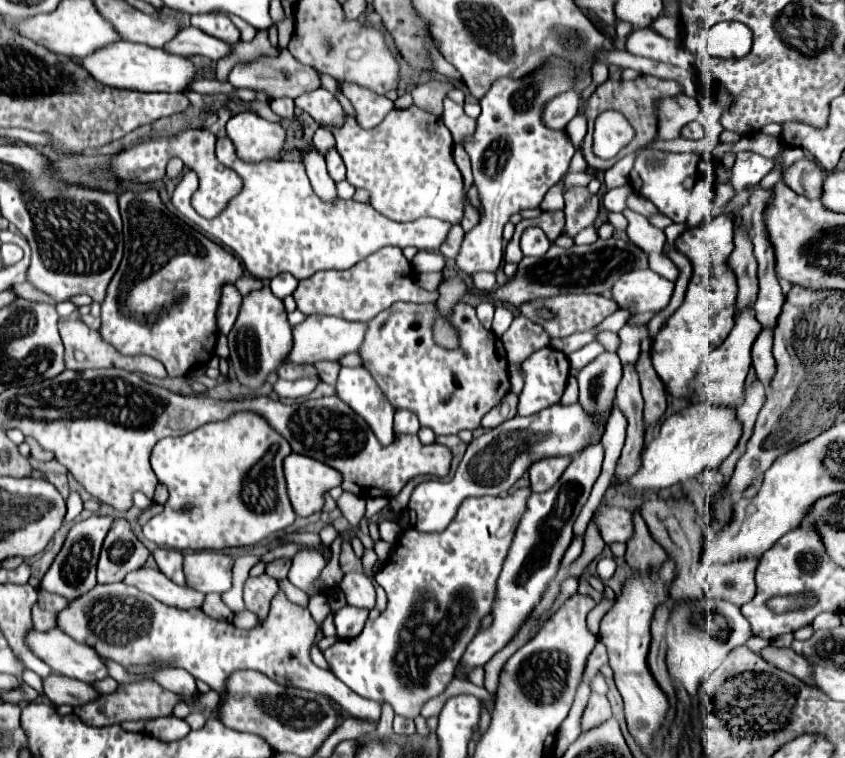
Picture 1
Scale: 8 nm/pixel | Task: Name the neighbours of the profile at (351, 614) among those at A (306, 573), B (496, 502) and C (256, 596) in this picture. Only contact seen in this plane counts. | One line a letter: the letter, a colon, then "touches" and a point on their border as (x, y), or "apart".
A: apart
B: touches (356, 635)
C: apart

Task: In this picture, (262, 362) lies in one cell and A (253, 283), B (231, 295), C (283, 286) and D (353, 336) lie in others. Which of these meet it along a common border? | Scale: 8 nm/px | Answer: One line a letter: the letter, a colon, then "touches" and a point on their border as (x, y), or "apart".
A: touches (253, 291)
B: touches (237, 316)
C: touches (274, 293)
D: touches (292, 345)

